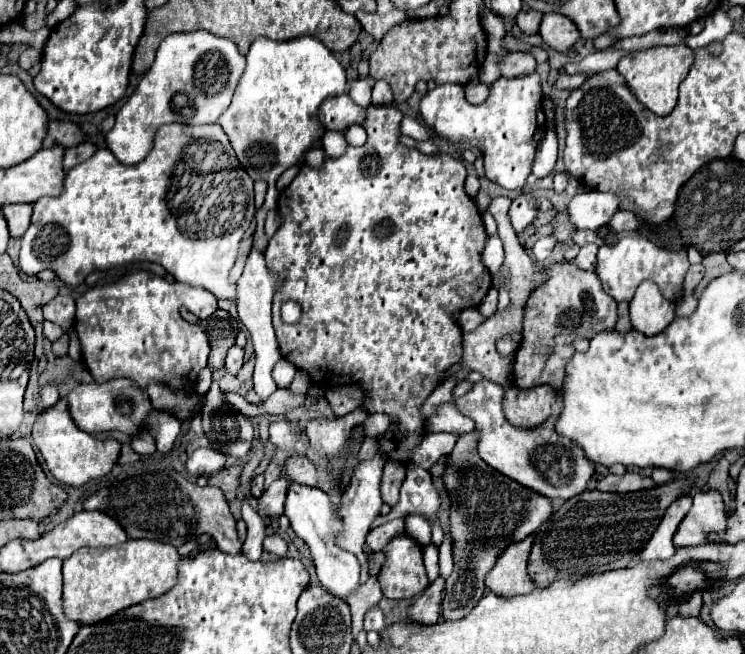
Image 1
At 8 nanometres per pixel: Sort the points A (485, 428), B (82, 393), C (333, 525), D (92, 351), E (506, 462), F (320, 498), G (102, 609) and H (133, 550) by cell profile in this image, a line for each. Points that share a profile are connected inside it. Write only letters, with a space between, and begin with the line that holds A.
A E
B
C F
D
G H

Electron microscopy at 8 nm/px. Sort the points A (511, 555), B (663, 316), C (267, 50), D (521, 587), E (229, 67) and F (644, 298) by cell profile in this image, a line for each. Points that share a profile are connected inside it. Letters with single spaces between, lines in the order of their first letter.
A D
B F
C
E

